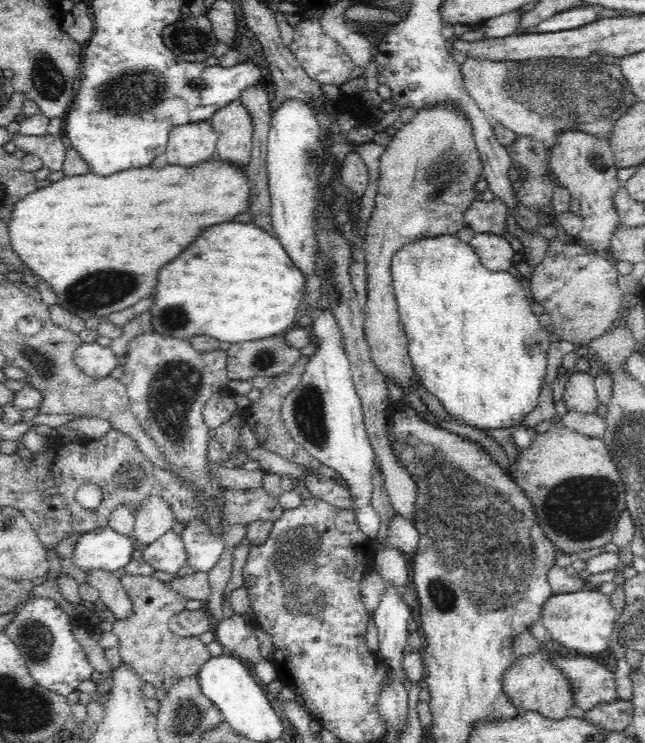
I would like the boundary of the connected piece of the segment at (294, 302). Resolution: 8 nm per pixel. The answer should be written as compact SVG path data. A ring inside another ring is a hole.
M224 222L220 226L206 228L194 244L174 258L174 262L162 266L154 290L154 304L149 310L150 322L156 333L178 339L210 336L223 346L262 340L289 330L307 288L308 280L286 256L274 234L264 234L264 230L256 228L255 224Z

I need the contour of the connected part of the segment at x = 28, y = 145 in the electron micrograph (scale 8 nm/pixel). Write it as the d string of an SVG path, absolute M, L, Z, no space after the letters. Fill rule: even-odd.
M12 133L11 141L14 146L25 153L32 153L41 158L43 166L46 166L51 172L63 170L66 147L62 143L61 134L46 133L42 136L26 136L20 133Z

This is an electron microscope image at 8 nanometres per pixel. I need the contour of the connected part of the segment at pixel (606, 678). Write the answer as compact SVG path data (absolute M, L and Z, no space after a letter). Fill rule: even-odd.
M556 655L553 658L553 665L563 672L572 685L572 692L576 706L580 706L582 710L590 710L593 706L612 702L617 698L617 690L615 676L608 668L598 662L594 662L592 658L584 658L584 656L568 656Z

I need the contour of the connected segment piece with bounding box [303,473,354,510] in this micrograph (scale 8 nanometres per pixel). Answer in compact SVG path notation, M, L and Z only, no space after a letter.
M308 473L303 480L308 492L314 498L319 498L332 506L341 509L352 509L352 499L350 491L340 485L335 479L318 477L314 473Z

